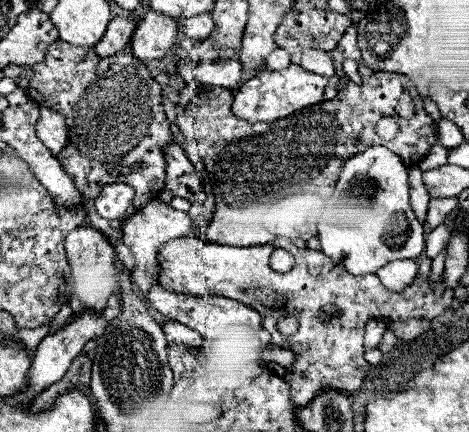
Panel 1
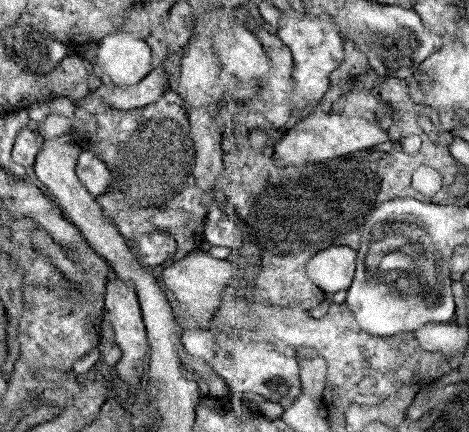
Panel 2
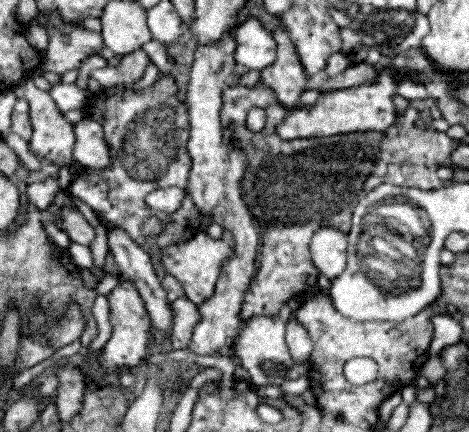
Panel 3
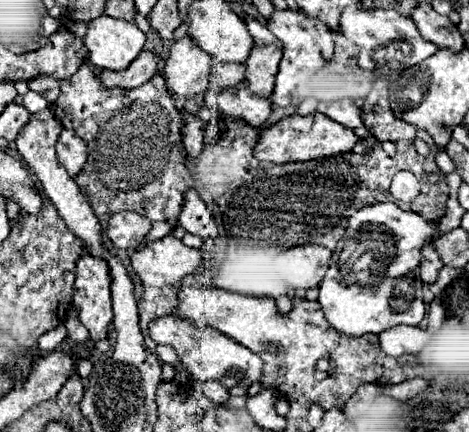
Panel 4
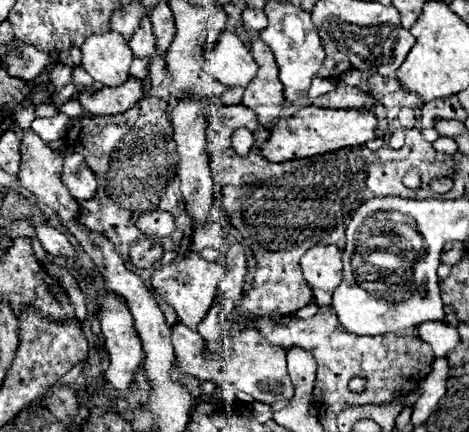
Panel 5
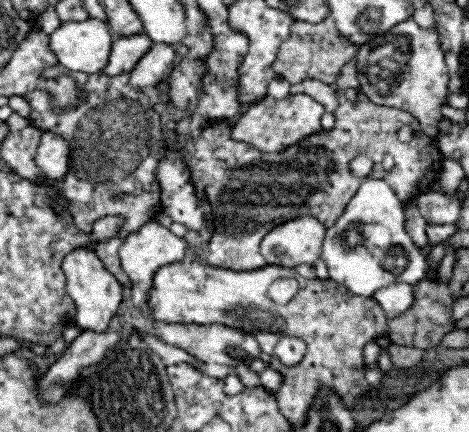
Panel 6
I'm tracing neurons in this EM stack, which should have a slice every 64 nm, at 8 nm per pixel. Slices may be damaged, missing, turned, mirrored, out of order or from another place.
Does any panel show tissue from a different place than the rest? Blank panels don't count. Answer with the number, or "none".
none

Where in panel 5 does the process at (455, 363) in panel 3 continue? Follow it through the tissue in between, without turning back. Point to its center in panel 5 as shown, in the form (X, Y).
(463, 355)

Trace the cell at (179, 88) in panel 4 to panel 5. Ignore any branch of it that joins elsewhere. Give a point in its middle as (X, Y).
(195, 25)

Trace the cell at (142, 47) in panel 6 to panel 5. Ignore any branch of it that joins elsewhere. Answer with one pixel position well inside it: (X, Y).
(110, 100)

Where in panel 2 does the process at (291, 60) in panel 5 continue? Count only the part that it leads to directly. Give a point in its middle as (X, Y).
(317, 43)

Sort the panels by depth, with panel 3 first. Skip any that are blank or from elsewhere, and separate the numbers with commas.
3, 5, 2, 4, 1, 6

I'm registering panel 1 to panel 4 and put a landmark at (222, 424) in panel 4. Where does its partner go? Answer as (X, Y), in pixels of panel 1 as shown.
(236, 382)

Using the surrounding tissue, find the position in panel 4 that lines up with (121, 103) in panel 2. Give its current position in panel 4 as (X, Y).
(108, 83)

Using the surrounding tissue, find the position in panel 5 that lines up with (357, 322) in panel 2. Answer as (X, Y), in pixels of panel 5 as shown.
(346, 321)

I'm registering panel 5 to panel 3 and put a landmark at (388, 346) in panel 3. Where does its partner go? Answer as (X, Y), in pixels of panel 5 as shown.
(388, 359)

